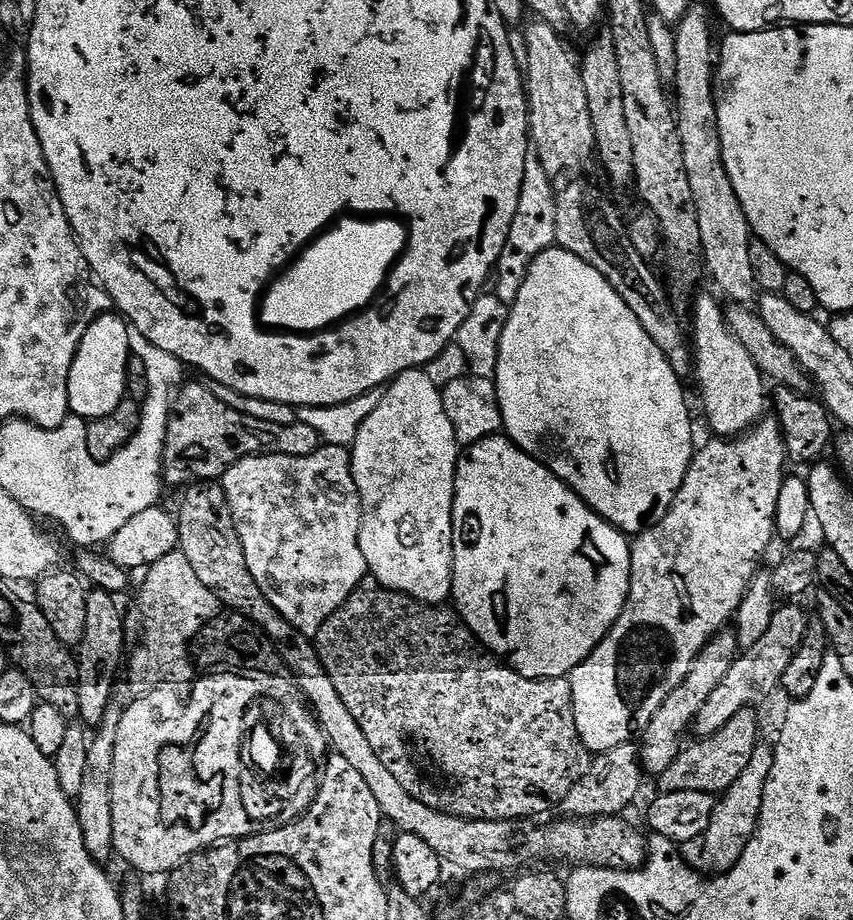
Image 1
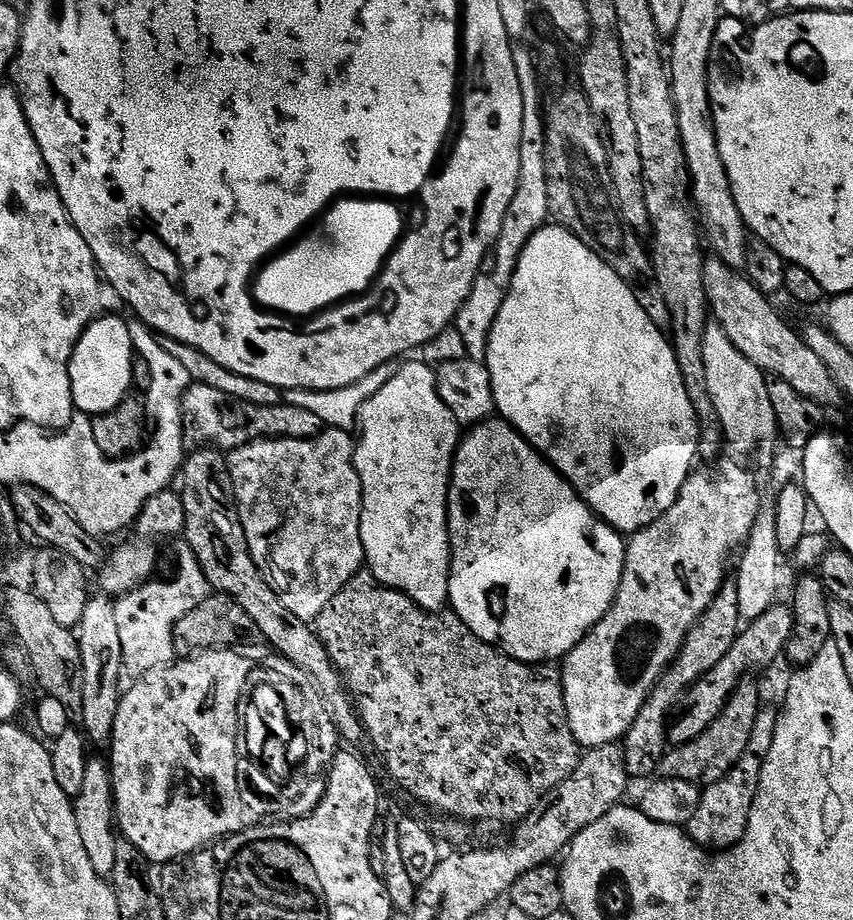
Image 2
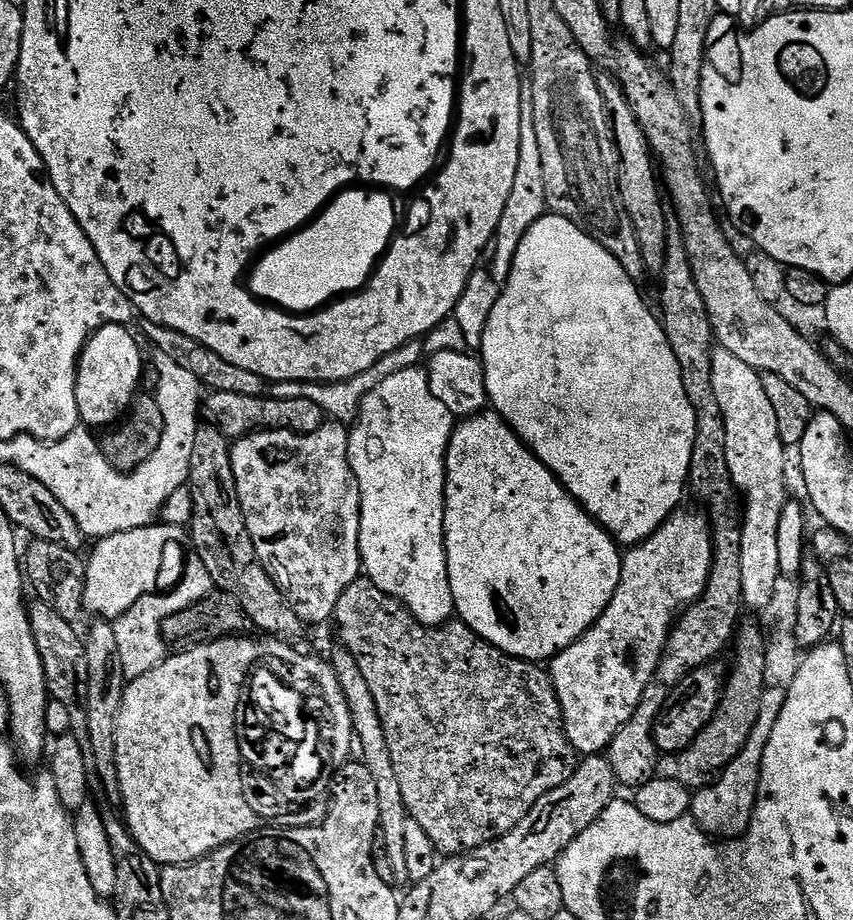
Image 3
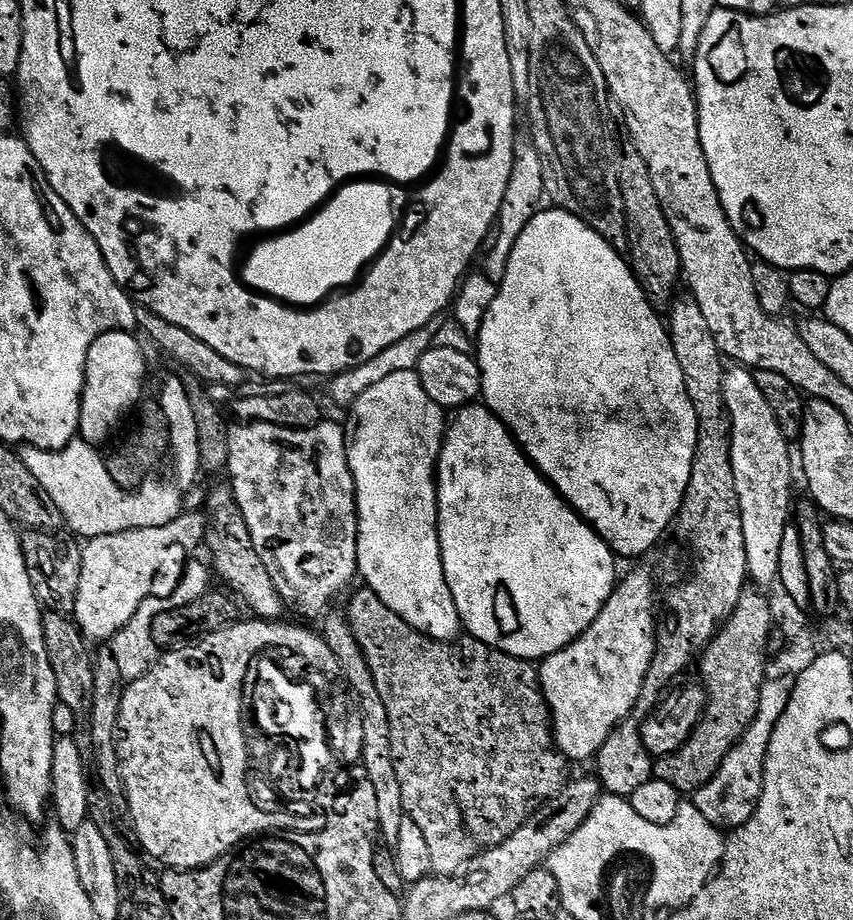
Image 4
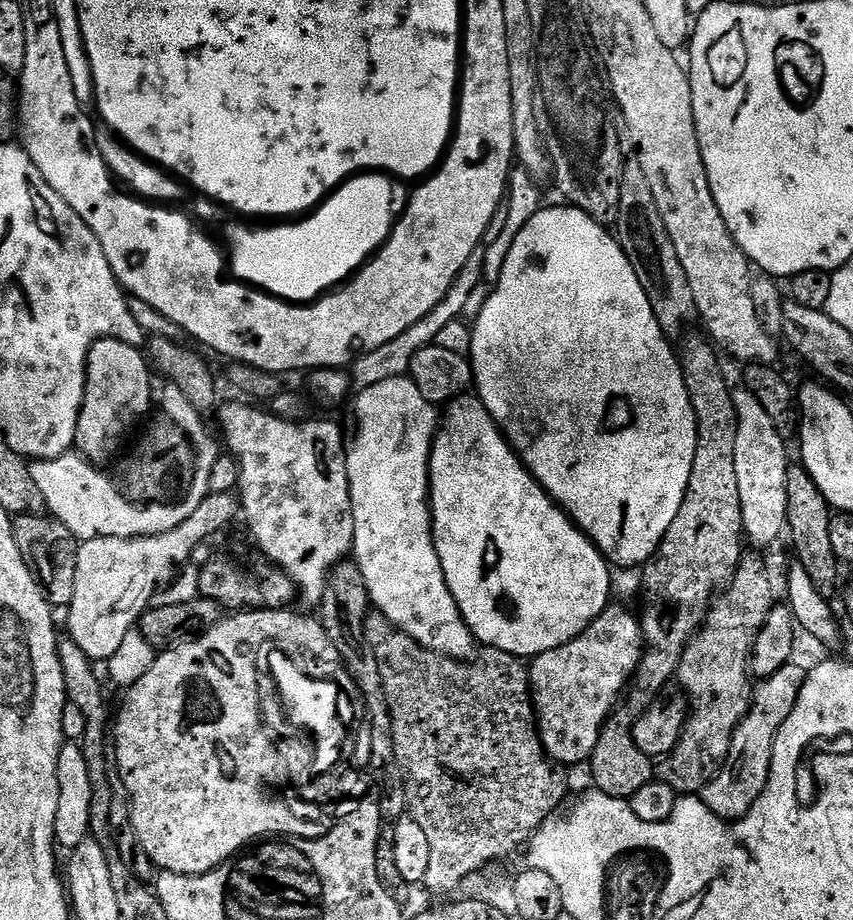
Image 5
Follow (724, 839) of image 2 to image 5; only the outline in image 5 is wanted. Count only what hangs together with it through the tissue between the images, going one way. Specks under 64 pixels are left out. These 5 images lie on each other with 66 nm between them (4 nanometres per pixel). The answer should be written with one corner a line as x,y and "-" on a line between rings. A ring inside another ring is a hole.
789,662
782,666
782,670
761,679
753,687
752,704
734,730
726,762
720,768
720,773
698,794
700,801
718,818
729,822
741,820
752,809
754,802
758,802
770,774
774,738
778,730
782,730
782,722
790,718
790,710
794,710
794,702
802,690
805,675
803,669

